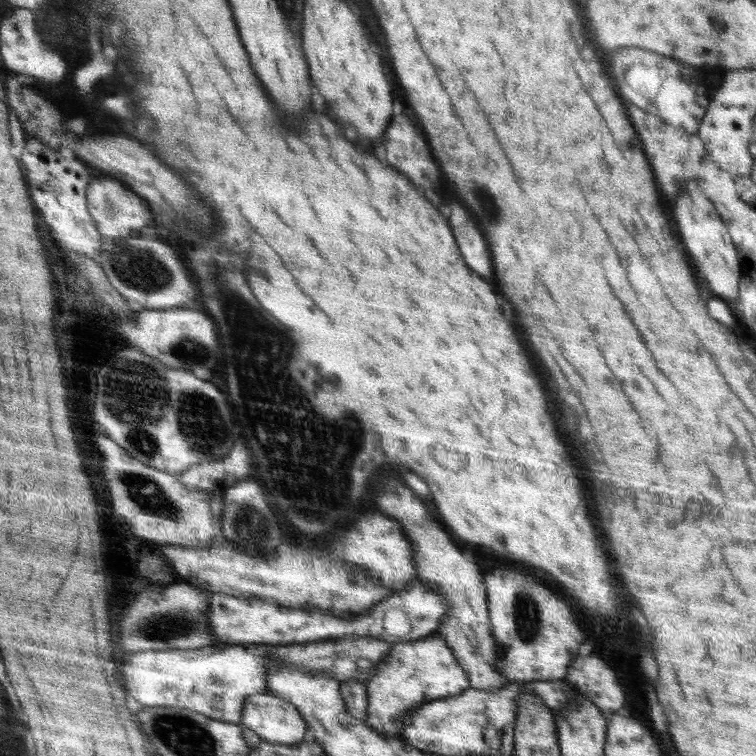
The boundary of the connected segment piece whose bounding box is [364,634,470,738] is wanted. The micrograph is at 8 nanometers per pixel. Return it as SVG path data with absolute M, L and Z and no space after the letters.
M438 634L428 635L418 640L391 643L389 655L379 662L370 679L365 683L367 688L367 715L365 722L383 737L399 738L401 734L401 716L425 702L453 697L466 691L470 683L466 672L456 662L451 648Z

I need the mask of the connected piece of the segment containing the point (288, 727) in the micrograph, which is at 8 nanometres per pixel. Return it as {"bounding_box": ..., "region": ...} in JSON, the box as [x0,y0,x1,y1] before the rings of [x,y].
{"bounding_box":[238,692,309,745],"region":[[[270,692],[248,696],[238,724],[274,744],[295,745],[309,736],[300,711]]]}

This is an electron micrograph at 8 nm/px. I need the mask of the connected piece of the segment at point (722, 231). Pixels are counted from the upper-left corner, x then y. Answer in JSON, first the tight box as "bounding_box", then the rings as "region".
{"bounding_box":[674,177,743,307],"region":[[[695,177],[689,178],[689,182],[683,186],[683,190],[676,198],[674,208],[674,220],[680,231],[680,242],[687,249],[688,258],[692,262],[692,270],[700,274],[712,296],[722,299],[730,307],[739,298],[739,282],[743,269],[741,260],[731,241],[725,222],[720,218],[717,208],[705,195],[705,192],[697,184]]]}

